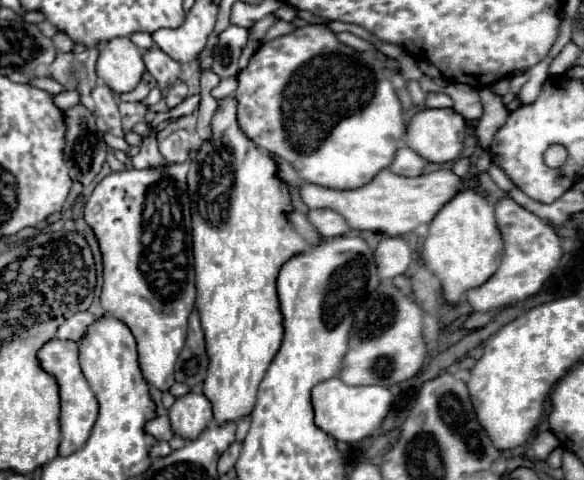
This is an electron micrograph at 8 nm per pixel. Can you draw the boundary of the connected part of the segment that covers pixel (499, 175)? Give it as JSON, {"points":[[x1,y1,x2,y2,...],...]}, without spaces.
{"points":[[491,164,491,168,489,168,489,176,495,180,495,184,501,188,501,190,505,190,505,192,509,192,511,188,513,188,513,182,507,178,507,174,499,168,499,166,495,166,495,164]]}

